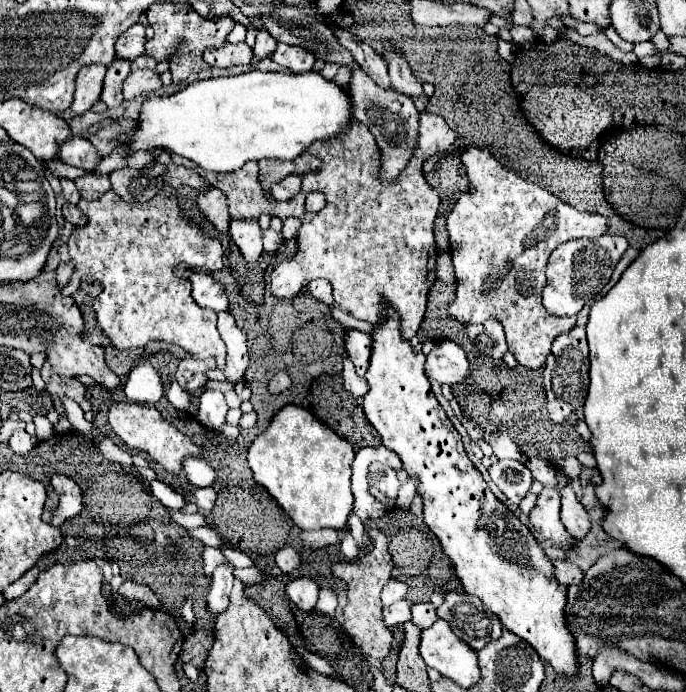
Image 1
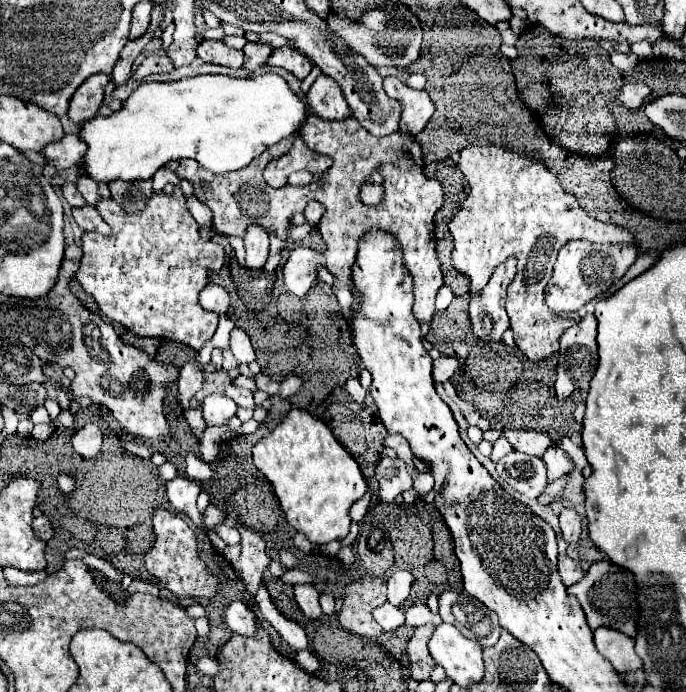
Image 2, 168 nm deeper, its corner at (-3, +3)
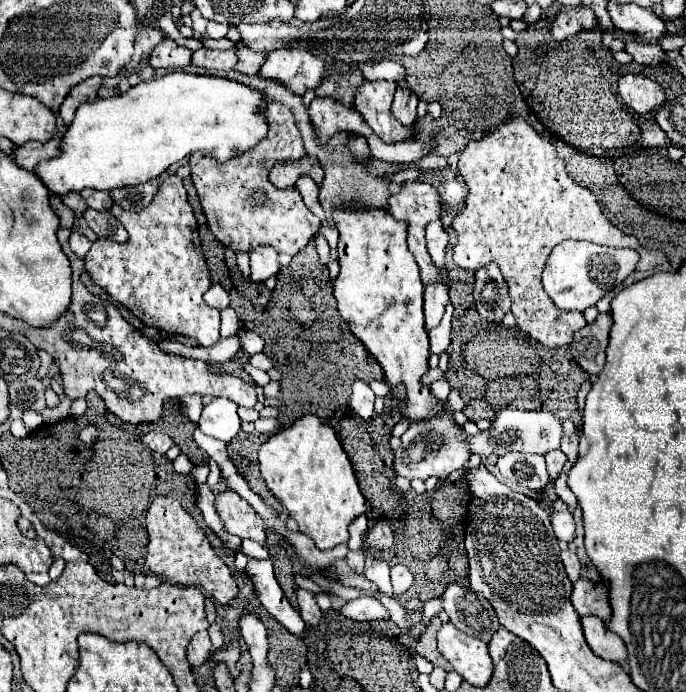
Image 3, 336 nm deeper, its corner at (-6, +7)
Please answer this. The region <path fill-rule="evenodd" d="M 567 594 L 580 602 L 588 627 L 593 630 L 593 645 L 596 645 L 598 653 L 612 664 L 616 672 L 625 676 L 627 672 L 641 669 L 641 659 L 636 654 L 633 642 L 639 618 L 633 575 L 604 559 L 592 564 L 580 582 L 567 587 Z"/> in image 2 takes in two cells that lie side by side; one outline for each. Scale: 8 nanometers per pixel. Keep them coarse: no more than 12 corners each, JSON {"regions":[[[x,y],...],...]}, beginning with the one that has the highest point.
{"regions":[[[607,559],[567,594],[591,630],[631,637],[639,615],[634,578]],[[606,626],[592,635],[616,672],[641,669],[633,637]]]}

